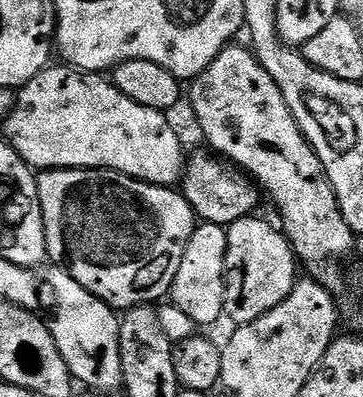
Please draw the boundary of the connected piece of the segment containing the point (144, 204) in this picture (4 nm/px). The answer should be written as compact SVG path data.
M48 169L39 172L37 179L40 207L44 215L46 251L49 260L55 266L66 269L68 275L72 275L72 279L80 283L80 287L92 291L92 295L111 305L115 311L125 311L137 305L154 305L169 294L172 283L176 279L176 271L180 271L180 259L184 259L184 247L188 247L188 239L192 239L196 228L194 209L177 188L138 181L135 177L129 177L111 169Z

